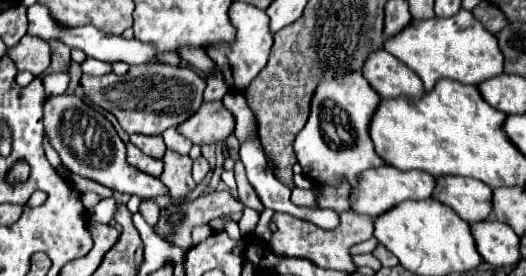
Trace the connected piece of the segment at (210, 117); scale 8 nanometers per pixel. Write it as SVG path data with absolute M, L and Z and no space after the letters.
M203 102L199 112L179 126L183 136L189 136L195 144L225 142L233 134L233 114L217 102Z

